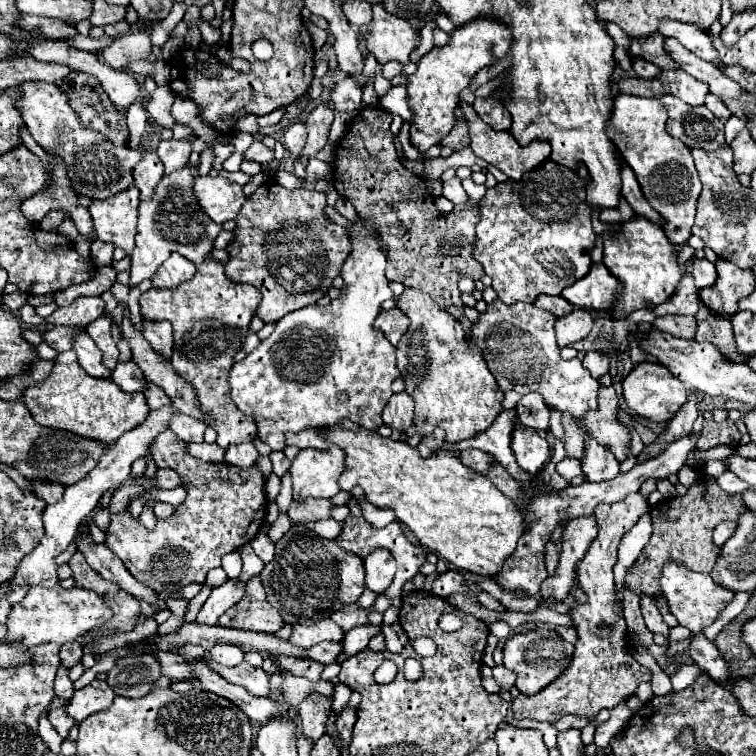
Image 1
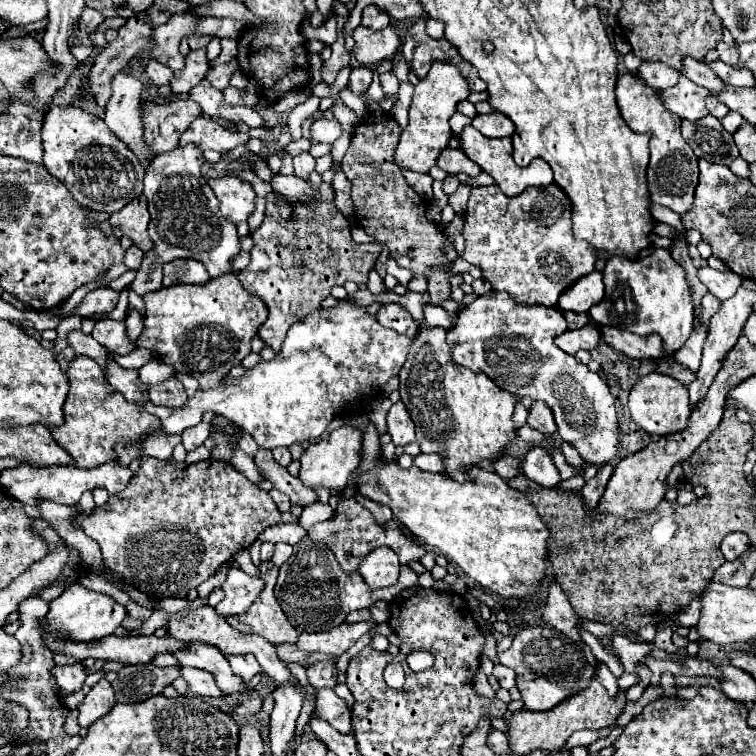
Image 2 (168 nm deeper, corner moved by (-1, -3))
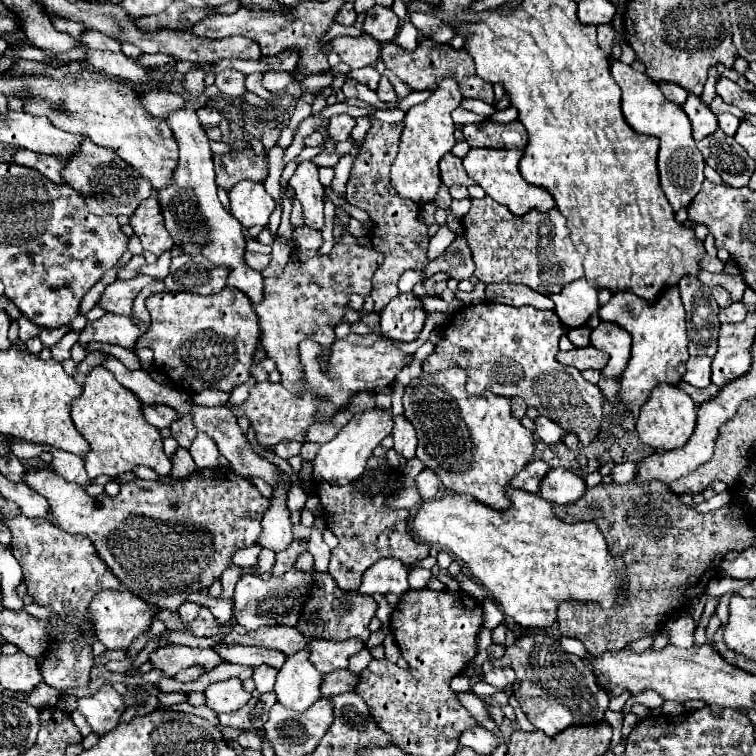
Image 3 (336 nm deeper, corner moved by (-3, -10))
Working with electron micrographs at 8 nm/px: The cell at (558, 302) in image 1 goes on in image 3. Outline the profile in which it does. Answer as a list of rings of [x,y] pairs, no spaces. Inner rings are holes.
[[[581,326],[581,328],[571,328],[567,338],[575,344],[575,346],[589,346],[589,334],[591,334],[591,328],[587,326]]]

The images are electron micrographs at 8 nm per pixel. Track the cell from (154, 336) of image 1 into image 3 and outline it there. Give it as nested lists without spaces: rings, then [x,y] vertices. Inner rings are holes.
[[[183,414],[181,420],[177,420],[177,424],[173,424],[171,436],[177,440],[177,444],[179,444],[181,448],[187,450],[187,448],[191,446],[191,442],[193,442],[195,436],[197,436],[197,430],[193,428],[193,422],[189,420],[189,414]]]

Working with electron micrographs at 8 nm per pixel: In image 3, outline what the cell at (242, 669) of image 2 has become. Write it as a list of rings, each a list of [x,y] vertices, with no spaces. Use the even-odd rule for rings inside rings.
[[[265,664],[253,668],[253,682],[255,682],[255,686],[257,686],[257,690],[259,690],[261,694],[273,690],[275,676],[277,676],[277,670],[275,670],[275,668],[269,668],[269,666],[265,666]]]

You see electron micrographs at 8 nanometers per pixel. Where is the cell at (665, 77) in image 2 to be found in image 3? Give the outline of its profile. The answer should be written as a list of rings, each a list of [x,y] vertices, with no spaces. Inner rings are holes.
[[[665,82],[665,84],[659,84],[661,86],[661,92],[665,94],[665,98],[669,98],[671,102],[675,102],[675,104],[683,104],[685,100],[687,100],[687,96],[689,96],[689,92],[685,92],[681,86],[677,86],[677,84],[673,84],[673,82]]]

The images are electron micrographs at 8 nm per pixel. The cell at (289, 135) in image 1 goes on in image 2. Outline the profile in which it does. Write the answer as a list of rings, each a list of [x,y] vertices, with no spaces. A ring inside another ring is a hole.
[[[305,151],[297,157],[293,157],[293,167],[295,167],[295,177],[307,179],[307,175],[315,169],[315,159]]]

